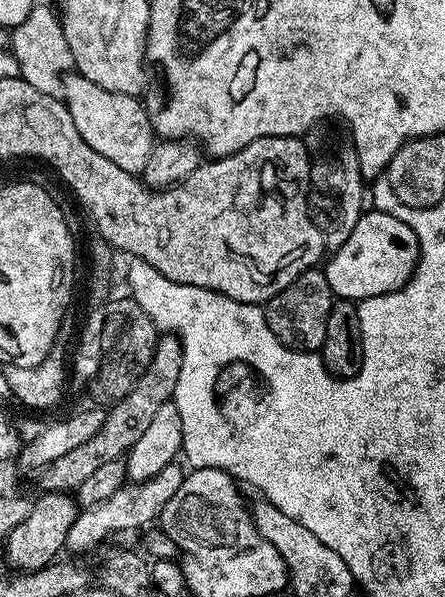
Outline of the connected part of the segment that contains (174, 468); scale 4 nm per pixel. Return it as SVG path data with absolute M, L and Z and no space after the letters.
M174 461L159 470L149 480L141 482L126 482L125 486L120 487L107 501L99 501L99 505L91 505L78 510L75 517L75 525L71 525L71 530L67 532L67 541L64 550L68 551L89 551L96 543L104 541L108 535L117 535L120 531L137 531L148 528L149 522L160 520L161 511L175 497L179 485L183 485L187 471L180 462Z

